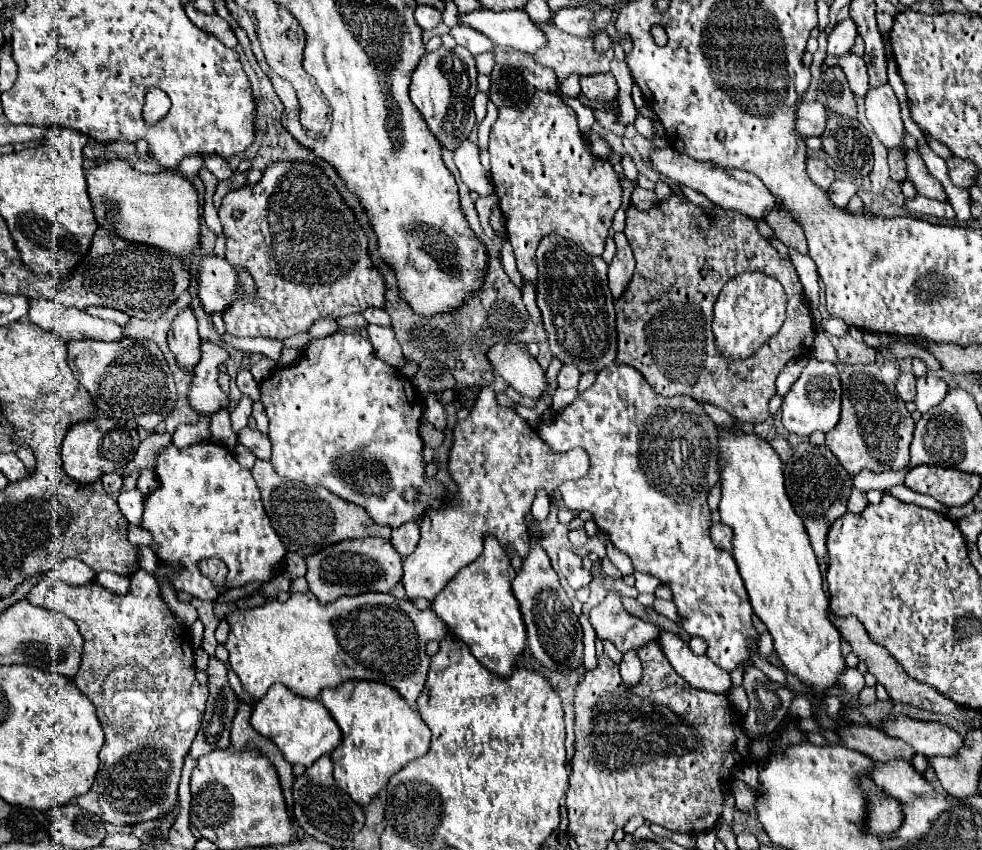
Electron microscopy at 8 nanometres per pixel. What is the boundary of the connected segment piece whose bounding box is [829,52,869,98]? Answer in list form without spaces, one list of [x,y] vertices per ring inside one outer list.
[[[845,52],[841,56],[831,56],[829,64],[835,64],[845,72],[855,96],[865,98],[865,92],[869,90],[869,76],[867,76],[865,60],[861,56],[853,54],[853,52]]]

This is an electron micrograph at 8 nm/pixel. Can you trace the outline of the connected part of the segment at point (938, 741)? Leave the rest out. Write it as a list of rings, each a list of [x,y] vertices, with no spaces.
[[[897,716],[885,722],[885,732],[909,742],[917,754],[949,756],[961,746],[961,736],[937,722],[919,722],[909,716]]]

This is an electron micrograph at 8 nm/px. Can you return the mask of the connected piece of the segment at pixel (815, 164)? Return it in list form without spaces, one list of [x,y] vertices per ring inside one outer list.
[[[809,158],[807,160],[807,174],[823,190],[829,190],[829,186],[835,180],[835,172],[829,168],[829,164],[823,158]]]

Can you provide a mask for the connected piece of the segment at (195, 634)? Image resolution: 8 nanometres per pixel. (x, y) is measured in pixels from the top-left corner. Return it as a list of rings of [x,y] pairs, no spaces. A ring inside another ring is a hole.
[[[197,619],[190,626],[190,635],[191,635],[192,643],[194,643],[192,645],[194,650],[202,647],[202,645],[198,645],[198,644],[202,643],[203,633],[204,633],[203,623],[199,619]]]

